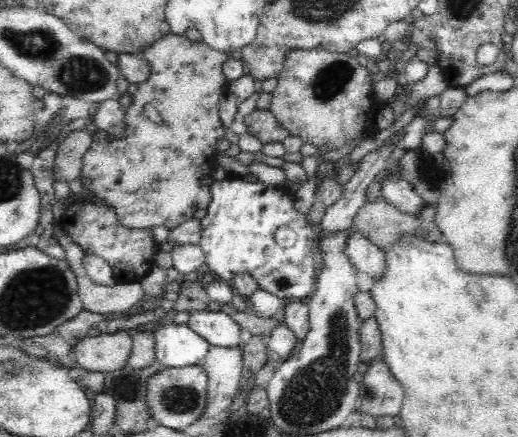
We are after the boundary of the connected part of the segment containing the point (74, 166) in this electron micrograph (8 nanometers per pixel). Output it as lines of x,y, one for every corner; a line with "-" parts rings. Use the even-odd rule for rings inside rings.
77,129
71,132
61,143
55,158
53,177
57,180
80,179
83,172
83,156
93,145
93,134

